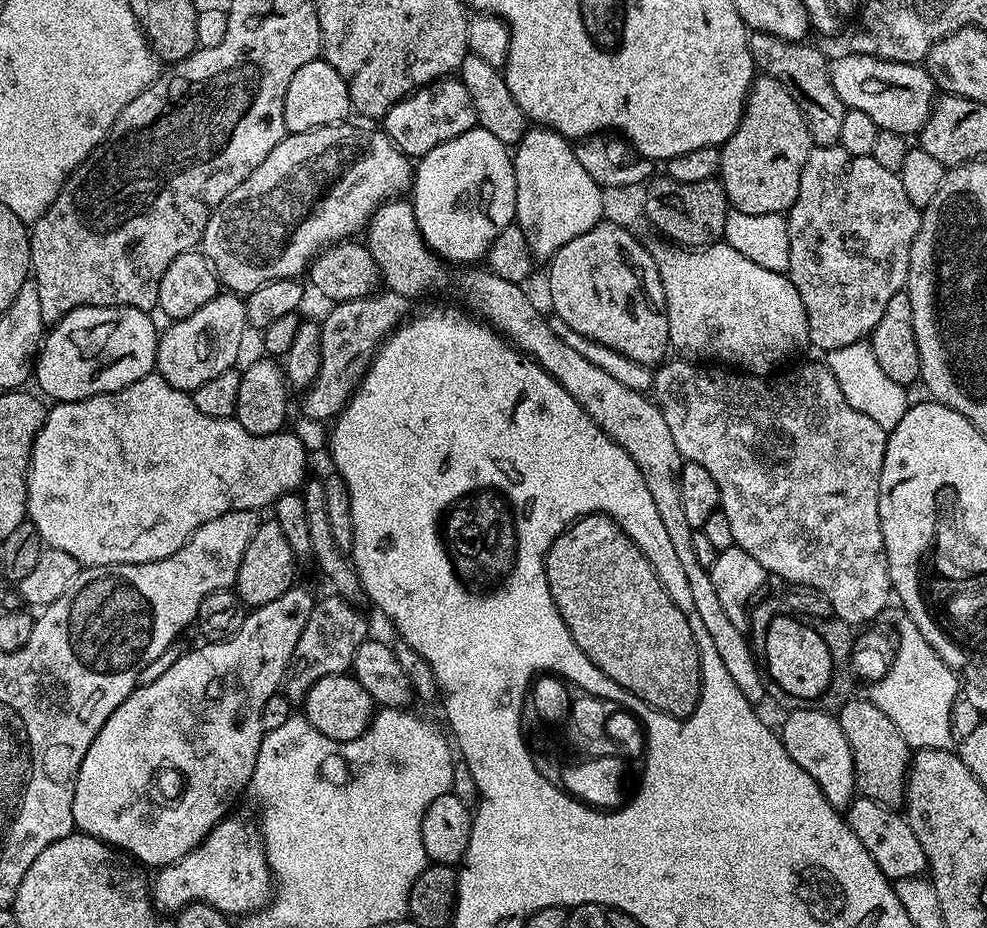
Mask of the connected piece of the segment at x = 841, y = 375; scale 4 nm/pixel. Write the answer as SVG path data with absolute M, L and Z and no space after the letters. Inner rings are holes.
M859 340L850 346L842 346L838 350L827 353L826 363L829 370L834 374L842 394L846 394L846 402L854 410L874 418L878 426L890 430L902 422L902 414L910 407L908 400L909 389L903 384L893 382L878 366L878 358L874 358L874 350L871 343Z

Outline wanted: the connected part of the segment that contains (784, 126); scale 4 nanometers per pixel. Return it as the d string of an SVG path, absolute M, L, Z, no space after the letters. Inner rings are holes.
M757 75L752 81L752 87L748 90L748 98L744 105L744 117L740 120L740 125L720 148L718 179L724 185L729 205L742 214L787 213L798 198L800 175L813 147L808 124L804 120L804 115L800 113L800 107L794 102L794 98L790 98L786 86L782 86L782 82L769 76Z

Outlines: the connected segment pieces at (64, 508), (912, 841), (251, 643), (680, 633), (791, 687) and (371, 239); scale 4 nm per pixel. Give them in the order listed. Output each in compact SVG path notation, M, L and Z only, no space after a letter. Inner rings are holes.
M159 374L143 376L138 382L134 382L128 388L123 388L117 392L107 392L101 396L91 396L85 400L66 400L56 402L47 409L44 417L44 425L42 430L37 434L36 441L32 447L32 463L28 465L28 515L27 519L38 530L41 541L47 547L57 548L58 550L66 550L66 554L73 556L79 564L93 568L94 566L106 566L107 564L145 564L146 562L154 562L162 558L170 558L170 554L174 554L178 550L182 550L182 546L192 536L194 530L198 530L198 526L202 526L206 522L210 522L210 518L218 518L227 512L237 512L238 510L264 510L264 507L275 505L276 499L285 496L288 492L296 492L297 489L305 483L308 472L308 452L304 449L304 444L296 436L291 436L288 430L281 430L270 434L269 436L255 436L250 434L245 428L236 421L235 418L230 420L219 420L218 418L210 418L210 414L202 414L202 410L198 410L198 406L194 406L191 395L182 389L175 389L164 381Z
M860 796L846 809L846 819L850 830L858 834L858 842L870 850L870 858L878 862L878 870L882 870L889 880L895 882L911 876L924 876L928 872L928 859L922 850L922 842L914 838L914 830L910 830L907 819L899 811Z
M299 586L290 587L286 590L286 594L282 594L282 598L274 598L274 602L266 602L261 608L251 609L245 615L242 630L238 630L236 636L232 636L228 640L201 643L201 648L189 647L188 652L182 654L182 658L178 658L178 662L174 662L174 666L170 666L170 670L165 670L159 678L154 678L154 682L140 684L133 688L131 694L114 710L114 714L110 714L110 718L106 718L102 730L98 730L94 742L90 742L90 750L86 750L86 758L82 758L72 803L76 828L86 833L87 836L104 840L121 852L127 852L133 860L149 869L153 868L152 870L159 870L168 864L178 862L183 856L195 850L210 834L212 827L231 813L228 811L231 810L236 796L242 795L243 792L245 795L246 789L252 782L254 766L190 766L190 764L248 764L248 762L256 764L258 762L258 754L254 754L254 750L260 749L260 743L265 733L262 726L262 706L266 706L266 698L275 696L281 691L284 676L288 672L288 663L294 654L294 646L298 646L298 638L302 638L302 630L306 630L306 622L312 613L313 603L314 596L311 596L306 589L299 588ZM212 698L218 698L220 704L226 704L226 708L222 708L220 712L226 710L226 712L232 712L234 716L224 716L224 714L214 716L214 710L210 708Z
M603 514L582 516L568 525L564 533L550 546L548 555L544 558L544 569L550 586L550 594L554 598L554 606L558 606L558 614L562 614L562 622L566 622L577 646L604 674L614 682L618 682L618 686L623 688L624 692L635 697L637 701L650 705L657 712L665 712L667 716L672 716L675 720L686 720L696 713L696 708L700 704L700 655L696 649L694 634L690 630L690 622L686 618L686 614L682 614L682 610L677 607L675 600L665 594L665 584L656 578L656 572L649 560L642 554L642 550L638 550L636 543L609 516ZM649 608L654 608L662 614L654 614L650 612Z
M776 616L769 622L764 632L764 660L773 682L786 695L797 696L800 702L816 702L832 680L832 652L827 642L808 625L811 623L788 616Z
M388 198L381 202L376 207L376 212L372 215L371 220L368 221L367 236L366 246L378 266L380 279L391 291L409 298L415 298L419 292L428 292L431 288L444 288L447 286L448 272L444 269L446 267L445 261L428 247L424 235L418 230L416 215L407 199L391 200L391 198Z

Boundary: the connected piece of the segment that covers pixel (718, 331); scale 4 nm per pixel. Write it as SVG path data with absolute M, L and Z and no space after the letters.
M660 240L647 241L646 247L662 278L668 311L668 343L677 357L693 362L719 362L735 366L745 374L768 374L775 369L772 368L775 364L782 363L791 352L808 344L806 306L802 306L798 290L785 273L766 270L766 266L750 262L746 254L738 254L738 250L726 242L685 248Z

